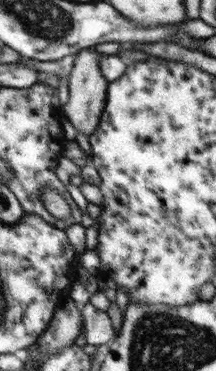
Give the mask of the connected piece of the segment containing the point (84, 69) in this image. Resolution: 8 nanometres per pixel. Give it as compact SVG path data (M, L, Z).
M94 47L82 49L76 53L74 66L70 75L68 75L69 98L62 110L63 116L66 116L75 127L76 134L81 132L88 138L94 133L94 129L98 127L98 121L100 121L100 115L104 111L107 99L109 81L104 78L102 71L100 71L100 65L98 65L100 56L101 53L96 51Z

